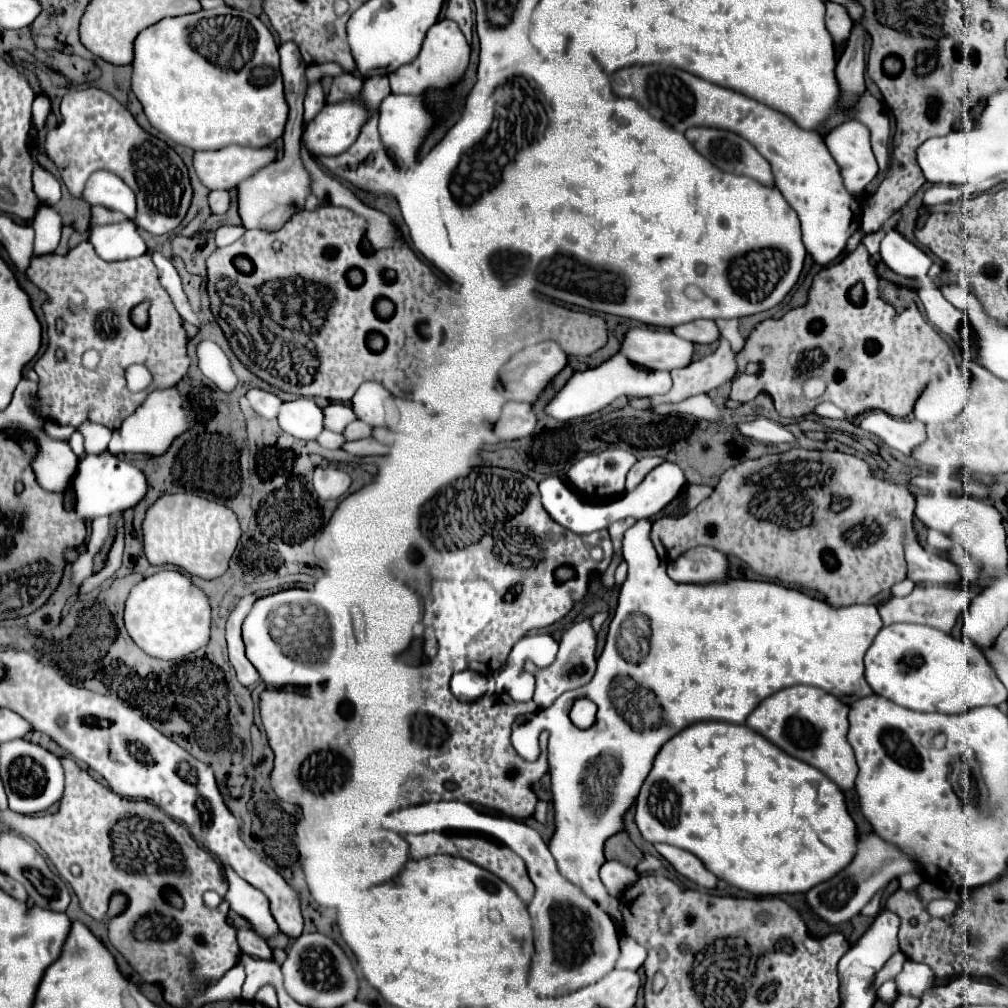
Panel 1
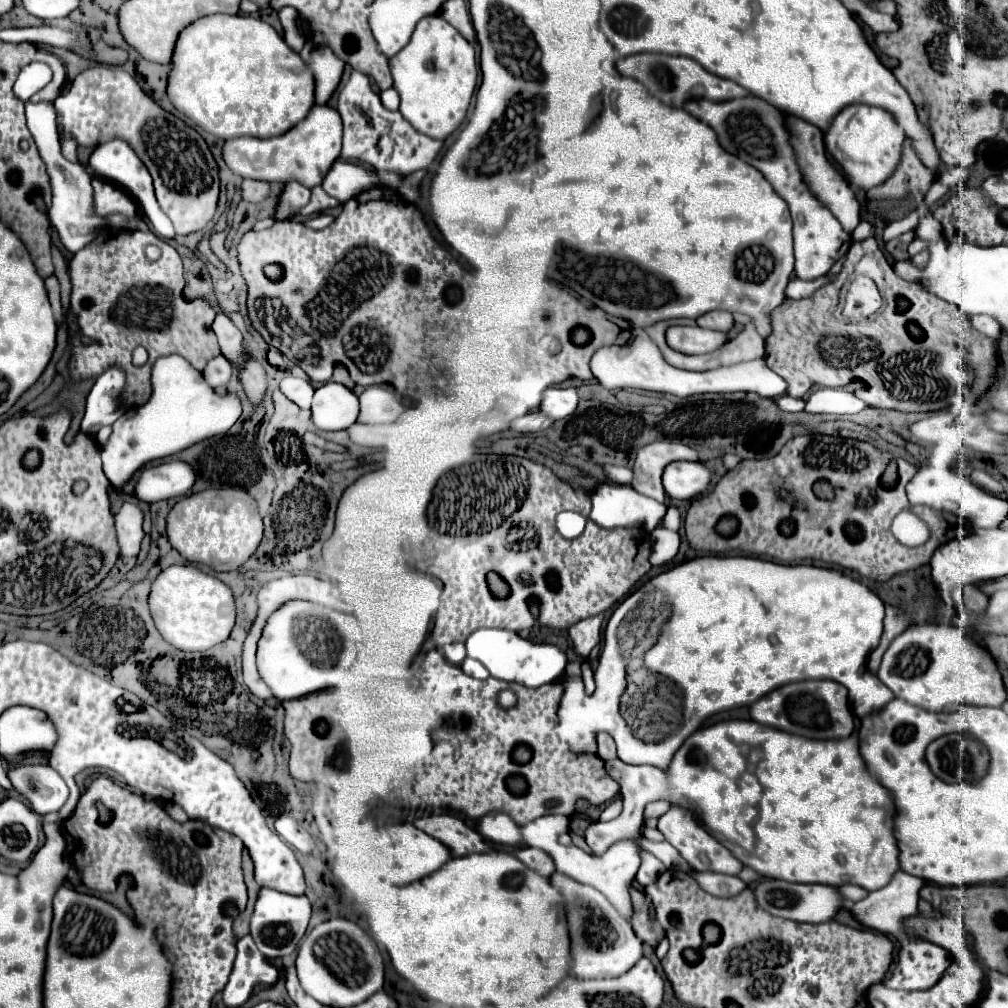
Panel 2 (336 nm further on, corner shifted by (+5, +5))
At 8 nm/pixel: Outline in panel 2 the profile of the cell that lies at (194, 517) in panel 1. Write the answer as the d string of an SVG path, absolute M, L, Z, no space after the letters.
M210 488L178 500L166 518L168 542L192 564L210 566L214 572L238 570L262 538L262 518L256 500L242 488Z

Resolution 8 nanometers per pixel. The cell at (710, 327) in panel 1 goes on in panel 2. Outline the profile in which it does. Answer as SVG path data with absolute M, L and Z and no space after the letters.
M708 312L704 316L700 316L696 320L698 326L702 328L710 328L710 330L720 330L720 332L728 332L732 326L734 326L734 320L732 320L732 314L730 312Z

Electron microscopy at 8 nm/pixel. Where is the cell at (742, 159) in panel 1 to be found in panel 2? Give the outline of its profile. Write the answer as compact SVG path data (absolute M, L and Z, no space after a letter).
M740 98L728 102L708 102L692 100L684 104L684 110L694 118L706 122L718 136L718 142L730 154L742 158L746 164L762 172L762 176L772 184L776 194L786 200L792 222L794 222L794 256L796 256L796 276L802 280L814 280L830 272L832 264L848 252L852 238L846 234L840 222L824 208L806 188L796 166L792 146L788 144L788 134L782 126L784 114L762 98Z

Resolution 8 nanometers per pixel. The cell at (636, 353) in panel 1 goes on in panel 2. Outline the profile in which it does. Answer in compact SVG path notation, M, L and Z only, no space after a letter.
M672 326L666 330L666 342L672 350L682 354L706 354L728 342L728 336L700 326Z

